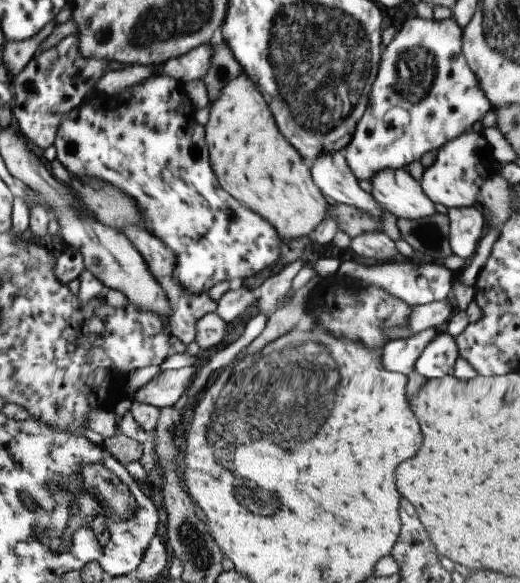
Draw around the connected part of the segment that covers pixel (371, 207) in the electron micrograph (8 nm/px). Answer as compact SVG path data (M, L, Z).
M342 150L318 153L318 157L309 162L309 173L322 194L331 197L337 204L350 205L371 214L375 220L379 220L377 225L380 226L383 207L357 185Z

